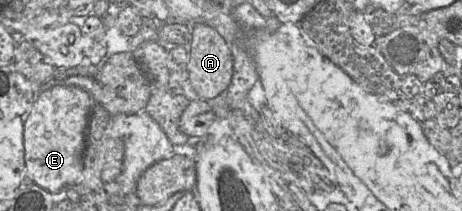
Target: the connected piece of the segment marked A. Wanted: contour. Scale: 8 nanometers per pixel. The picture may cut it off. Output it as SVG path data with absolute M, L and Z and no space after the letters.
M204 22L193 25L188 74L190 84L200 99L210 100L227 93L233 76L233 63L230 46L213 27Z

